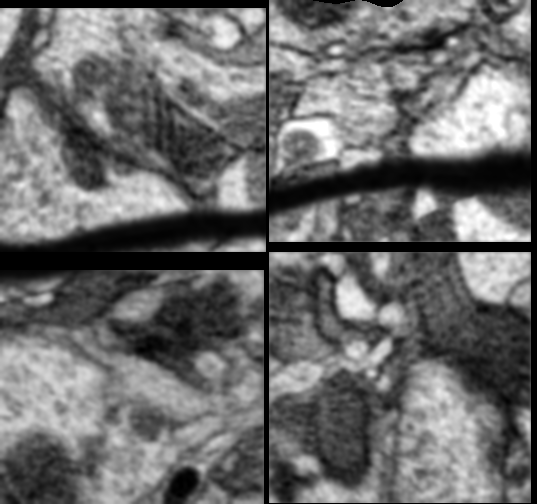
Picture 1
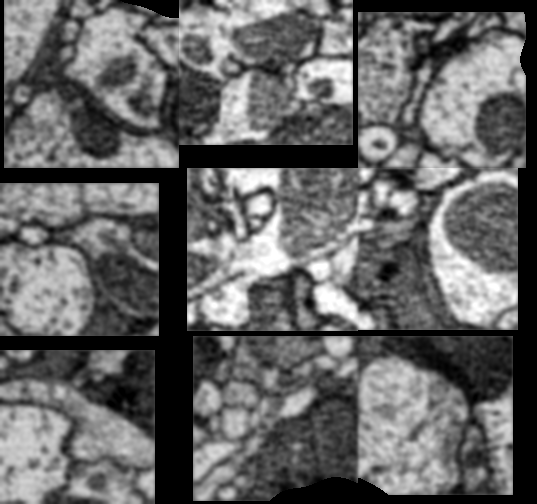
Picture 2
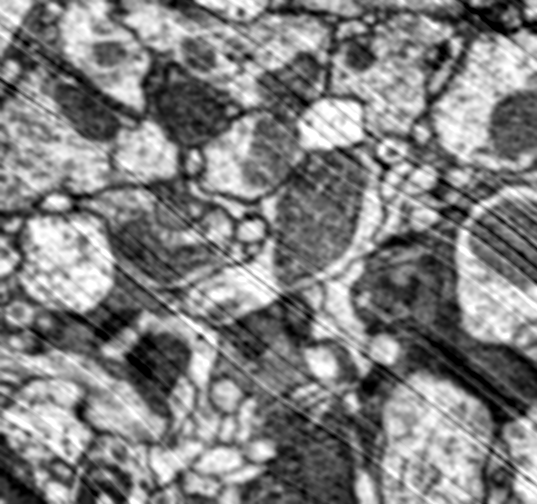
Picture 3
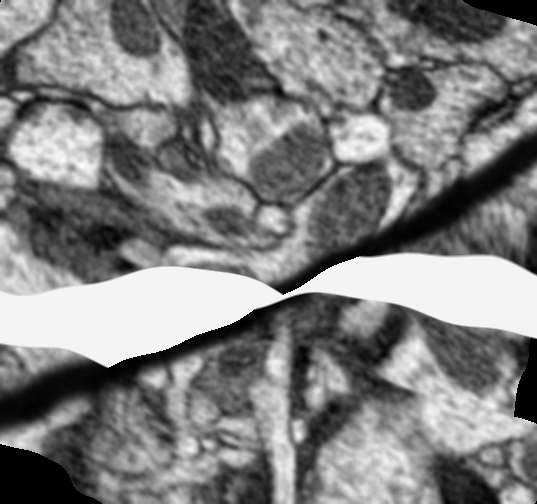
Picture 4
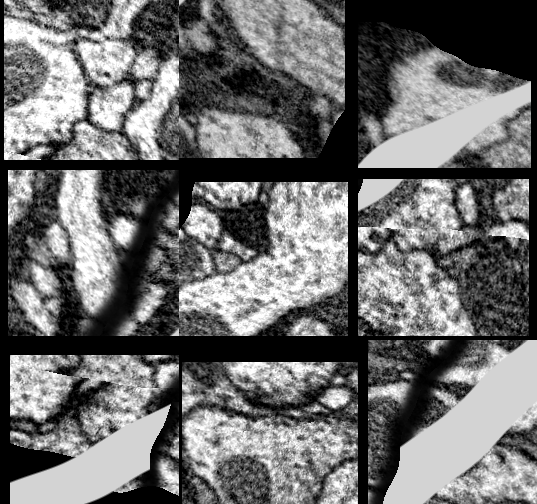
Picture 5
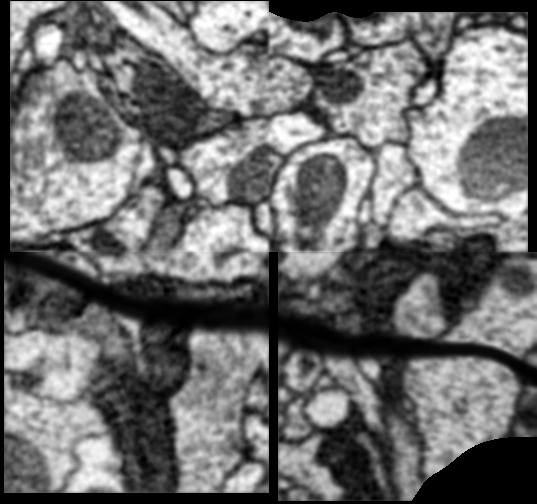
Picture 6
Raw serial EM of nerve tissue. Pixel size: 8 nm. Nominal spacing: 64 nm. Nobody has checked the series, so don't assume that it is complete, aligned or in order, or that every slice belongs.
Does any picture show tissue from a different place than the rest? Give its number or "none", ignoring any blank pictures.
none

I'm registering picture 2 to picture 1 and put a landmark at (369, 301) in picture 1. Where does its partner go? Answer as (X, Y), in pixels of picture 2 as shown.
(352, 302)

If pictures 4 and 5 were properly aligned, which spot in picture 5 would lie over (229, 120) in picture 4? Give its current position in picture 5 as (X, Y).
(439, 218)

